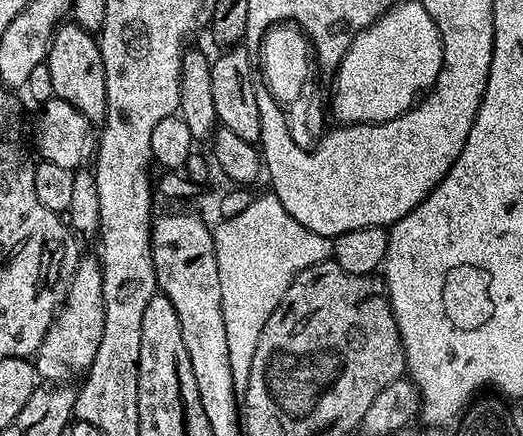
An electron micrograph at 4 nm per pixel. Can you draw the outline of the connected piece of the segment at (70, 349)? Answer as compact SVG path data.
M82 255L77 261L77 269L73 275L69 292L65 296L65 303L61 305L61 311L57 313L57 317L51 322L51 326L47 330L43 342L36 350L35 367L38 377L53 386L65 386L73 382L73 379L76 381L78 378L84 377L95 358L95 350L99 350L99 341L103 338L104 317L101 261L96 255Z

